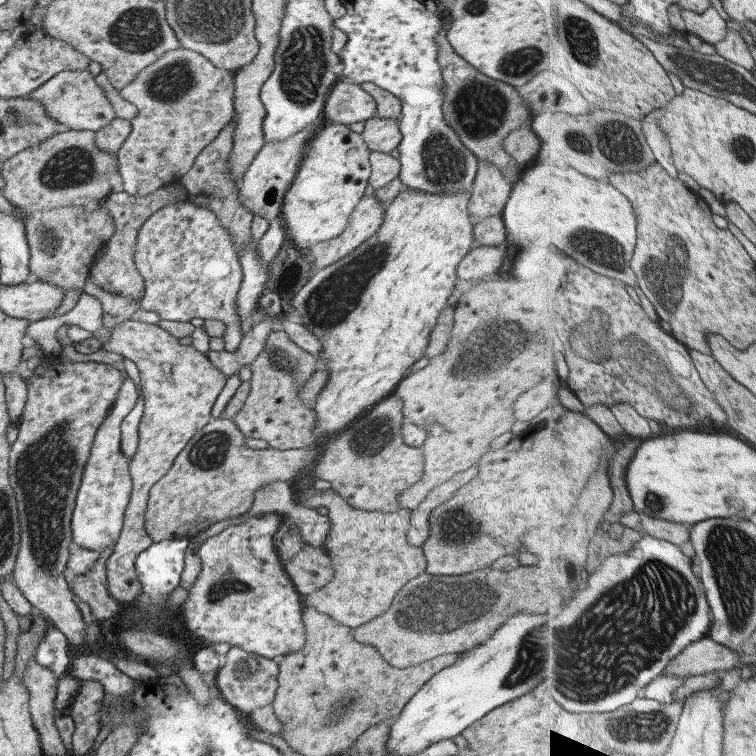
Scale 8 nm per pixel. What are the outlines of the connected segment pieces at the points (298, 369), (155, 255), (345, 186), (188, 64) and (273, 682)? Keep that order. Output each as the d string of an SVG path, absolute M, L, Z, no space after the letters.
M281 329L276 330L268 336L266 348L254 360L251 365L250 396L243 402L242 408L233 416L236 426L250 438L262 438L270 444L271 448L277 450L302 449L310 446L316 441L315 434L315 412L308 404L298 399L298 392L304 388L308 378L316 371L318 357L304 351L294 342L290 341L288 334Z
M188 200L161 208L141 226L135 241L134 260L145 280L140 309L155 312L162 320L176 322L189 322L193 318L222 320L226 323L222 337L224 351L238 350L246 332L242 330L235 305L243 270L238 248L212 210Z
M340 123L325 124L316 136L311 138L309 149L300 162L299 171L283 196L281 217L287 234L288 243L294 242L298 248L308 250L313 244L332 240L344 232L355 206L364 197L364 190L371 175L371 151L362 135L353 132L348 125Z
M180 46L162 54L156 62L140 70L132 82L119 90L120 96L137 108L137 116L131 121L131 133L116 153L124 192L141 197L168 183L180 181L202 149L205 149L234 118L233 75L233 71L214 66L207 58L198 54L198 51Z
M238 646L231 647L220 662L220 669L214 677L216 688L226 702L242 712L250 713L256 708L262 708L271 704L274 700L279 675L279 664L273 659L260 656L259 654L247 653Z

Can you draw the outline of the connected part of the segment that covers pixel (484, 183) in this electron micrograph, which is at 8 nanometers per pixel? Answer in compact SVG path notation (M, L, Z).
M480 160L467 206L472 224L488 216L502 215L511 189L512 184L496 164Z

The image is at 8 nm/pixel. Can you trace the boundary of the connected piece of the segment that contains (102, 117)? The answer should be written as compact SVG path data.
M63 70L27 94L25 98L37 100L46 108L46 113L54 121L68 126L71 130L97 132L116 118L116 112L107 99L103 88L95 81L95 77L89 70Z

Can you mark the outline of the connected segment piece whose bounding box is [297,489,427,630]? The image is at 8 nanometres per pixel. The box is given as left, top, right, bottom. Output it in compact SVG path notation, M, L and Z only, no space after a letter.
M331 489L312 494L309 498L302 497L299 505L307 505L317 509L325 506L329 510L332 526L329 538L325 542L327 555L331 558L334 569L332 580L315 590L314 593L302 596L303 604L313 606L316 610L331 616L336 622L355 629L357 626L376 618L386 612L398 595L399 590L413 578L420 576L427 567L427 558L421 547L412 546L407 539L411 510L400 508L394 512L378 512L377 510L360 510L350 506L340 495Z

